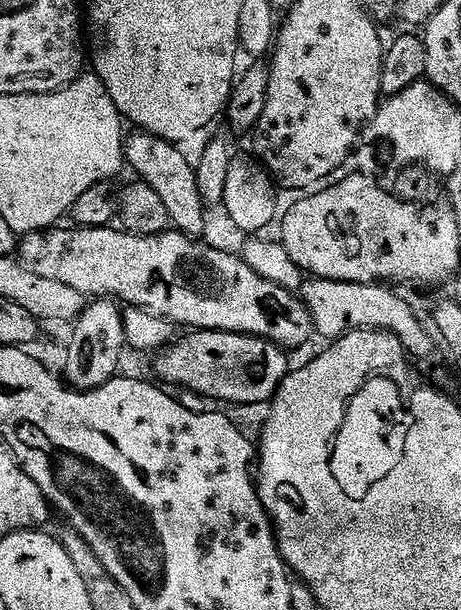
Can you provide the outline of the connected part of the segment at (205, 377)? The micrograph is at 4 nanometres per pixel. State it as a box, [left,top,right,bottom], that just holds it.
[154,329,289,405]

